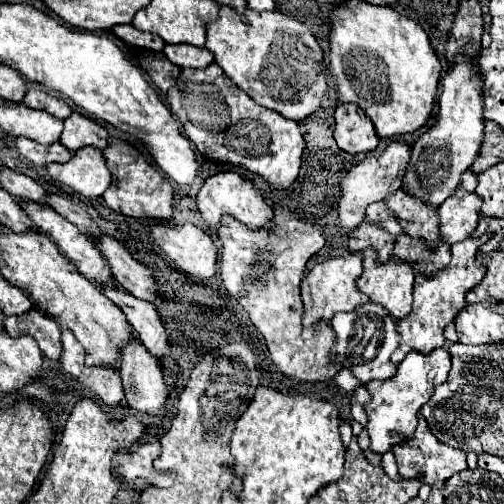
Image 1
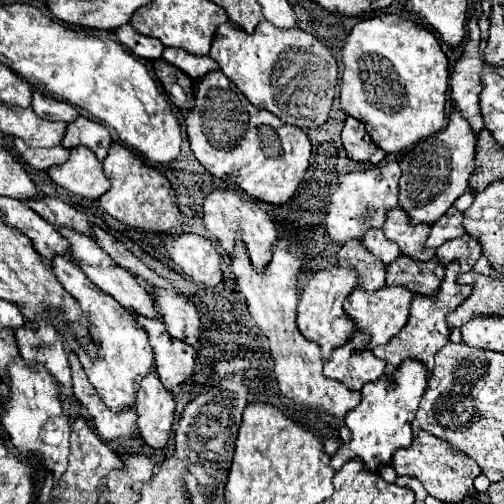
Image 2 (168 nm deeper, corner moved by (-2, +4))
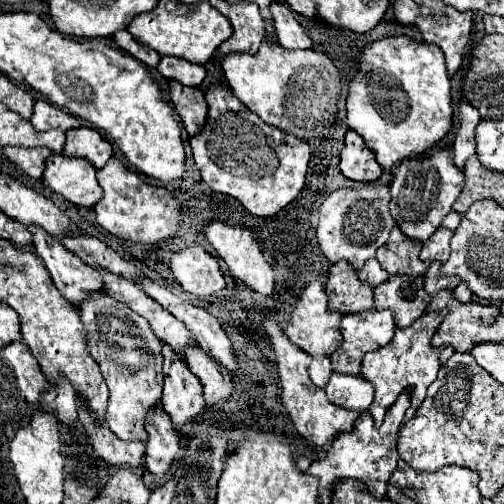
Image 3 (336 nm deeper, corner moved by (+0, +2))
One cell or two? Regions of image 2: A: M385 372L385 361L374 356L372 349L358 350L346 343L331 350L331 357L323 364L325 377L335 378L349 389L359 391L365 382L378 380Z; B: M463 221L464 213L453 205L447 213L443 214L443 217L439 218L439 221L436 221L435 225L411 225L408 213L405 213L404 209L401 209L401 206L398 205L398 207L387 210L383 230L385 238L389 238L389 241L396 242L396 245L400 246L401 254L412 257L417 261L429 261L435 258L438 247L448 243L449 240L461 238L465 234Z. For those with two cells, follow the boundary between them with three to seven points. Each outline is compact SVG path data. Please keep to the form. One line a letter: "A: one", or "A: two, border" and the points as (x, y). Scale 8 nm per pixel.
A: one
B: two, border (431, 225), (424, 244), (435, 249)

